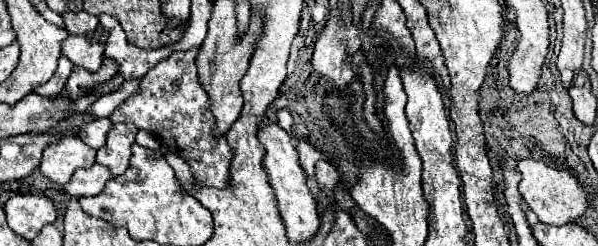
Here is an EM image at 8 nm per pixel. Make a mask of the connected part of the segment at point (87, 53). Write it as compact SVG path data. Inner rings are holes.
M97 27L93 37L69 35L61 45L63 55L69 57L75 65L79 65L91 73L99 71L101 63L105 59L105 43L101 41L101 33L103 33L103 27Z

